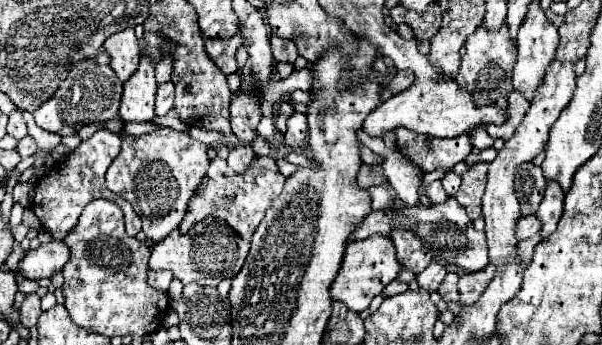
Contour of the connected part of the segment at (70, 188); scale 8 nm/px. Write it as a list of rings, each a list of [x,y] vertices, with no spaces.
[[[99,128],[89,140],[81,142],[65,160],[55,164],[55,168],[49,174],[45,174],[43,178],[37,180],[31,208],[33,208],[35,216],[41,220],[41,224],[45,226],[45,230],[55,240],[65,238],[65,234],[77,226],[77,220],[79,220],[83,208],[91,200],[97,200],[97,198],[117,202],[117,206],[125,214],[125,226],[127,226],[129,236],[135,236],[141,230],[141,218],[133,212],[129,202],[125,202],[119,194],[113,194],[105,186],[105,172],[107,172],[109,164],[115,160],[115,156],[119,154],[119,150],[121,150],[121,136],[107,128]]]

